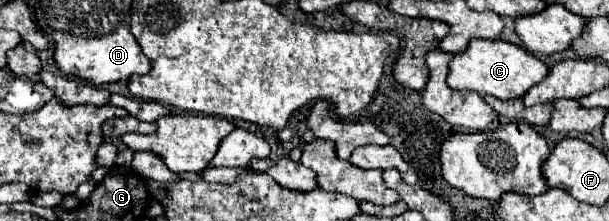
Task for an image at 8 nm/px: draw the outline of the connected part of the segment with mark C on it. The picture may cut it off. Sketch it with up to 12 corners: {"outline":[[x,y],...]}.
{"outline":[[472,39],[448,87],[520,99],[548,67],[518,45]]}

